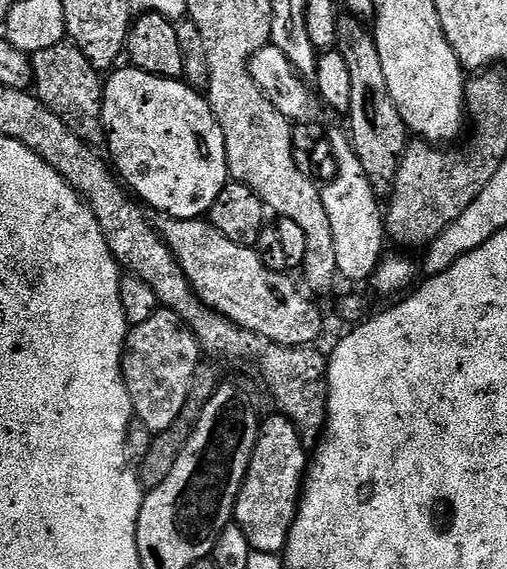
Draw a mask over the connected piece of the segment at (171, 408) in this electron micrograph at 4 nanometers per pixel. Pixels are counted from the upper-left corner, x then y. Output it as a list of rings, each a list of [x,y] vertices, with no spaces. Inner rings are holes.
[[[160,307],[152,315],[152,319],[144,319],[144,323],[133,326],[126,334],[126,345],[122,348],[122,378],[128,387],[128,395],[130,402],[134,408],[134,417],[142,420],[142,425],[146,429],[151,429],[151,434],[157,435],[163,433],[168,427],[172,427],[172,423],[176,423],[176,419],[180,415],[180,411],[184,411],[184,403],[188,399],[188,391],[192,387],[192,379],[196,375],[196,367],[200,364],[200,346],[198,340],[194,338],[194,333],[180,319],[180,315],[176,315],[171,309]]]

